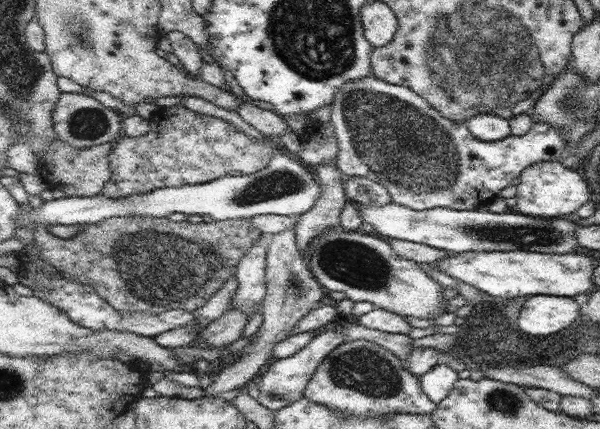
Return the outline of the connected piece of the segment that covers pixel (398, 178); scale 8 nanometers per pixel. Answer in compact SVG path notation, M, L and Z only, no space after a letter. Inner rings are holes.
M374 75L362 77L342 85L332 99L330 123L334 129L338 153L334 167L342 175L364 177L388 191L392 203L424 211L424 209L486 209L488 203L500 197L500 191L508 185L514 185L524 169L542 161L562 161L566 157L564 135L554 131L550 125L534 123L528 133L522 137L508 135L500 141L478 141L466 129L466 123L454 123L444 117L420 95L402 85L390 85Z

